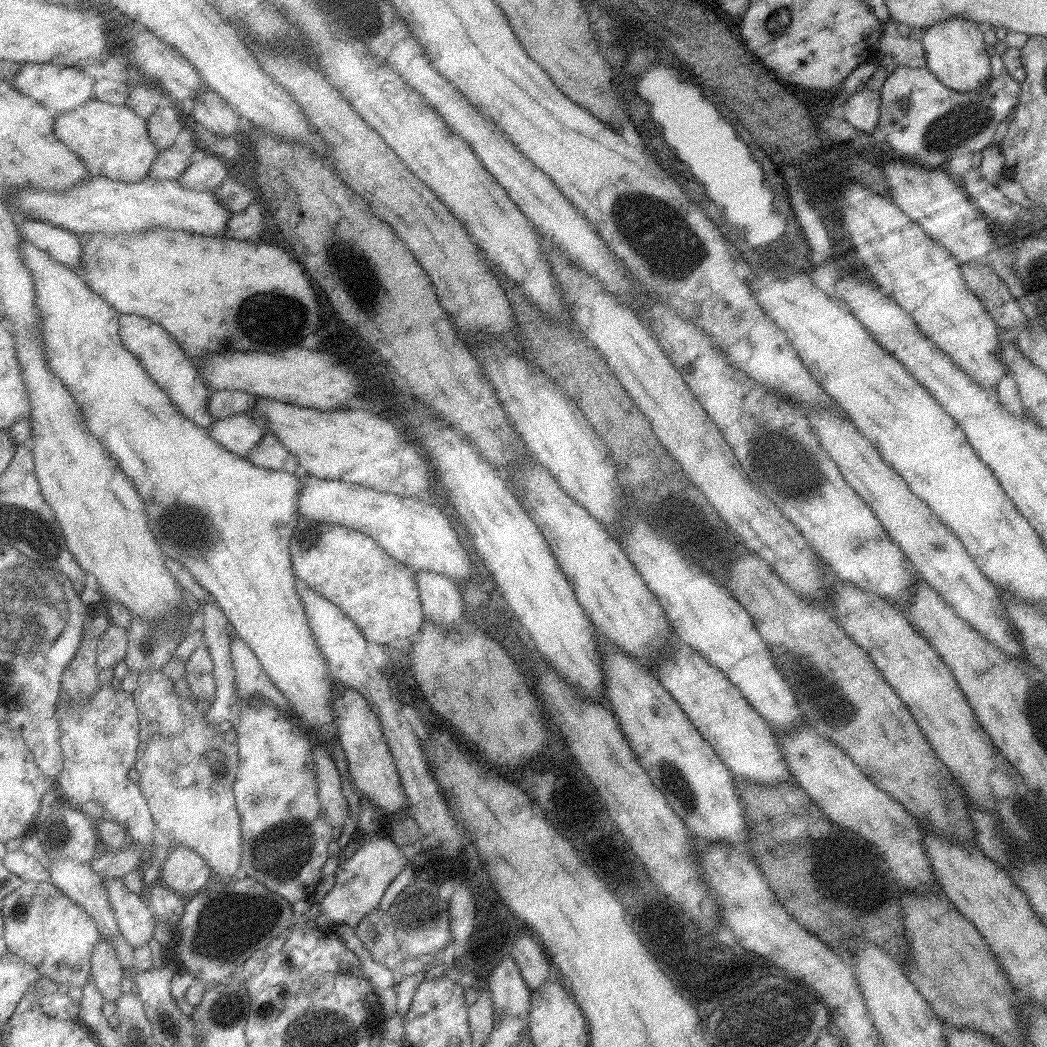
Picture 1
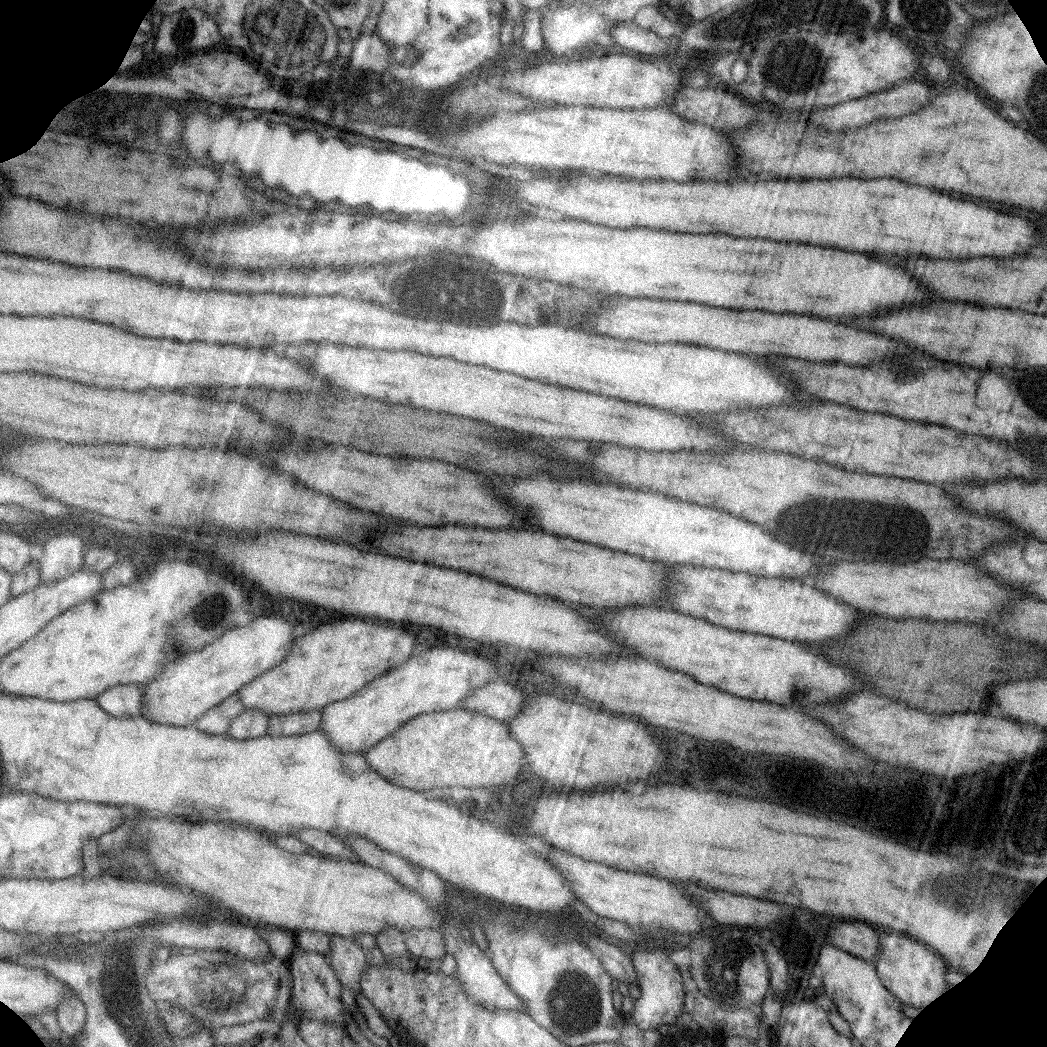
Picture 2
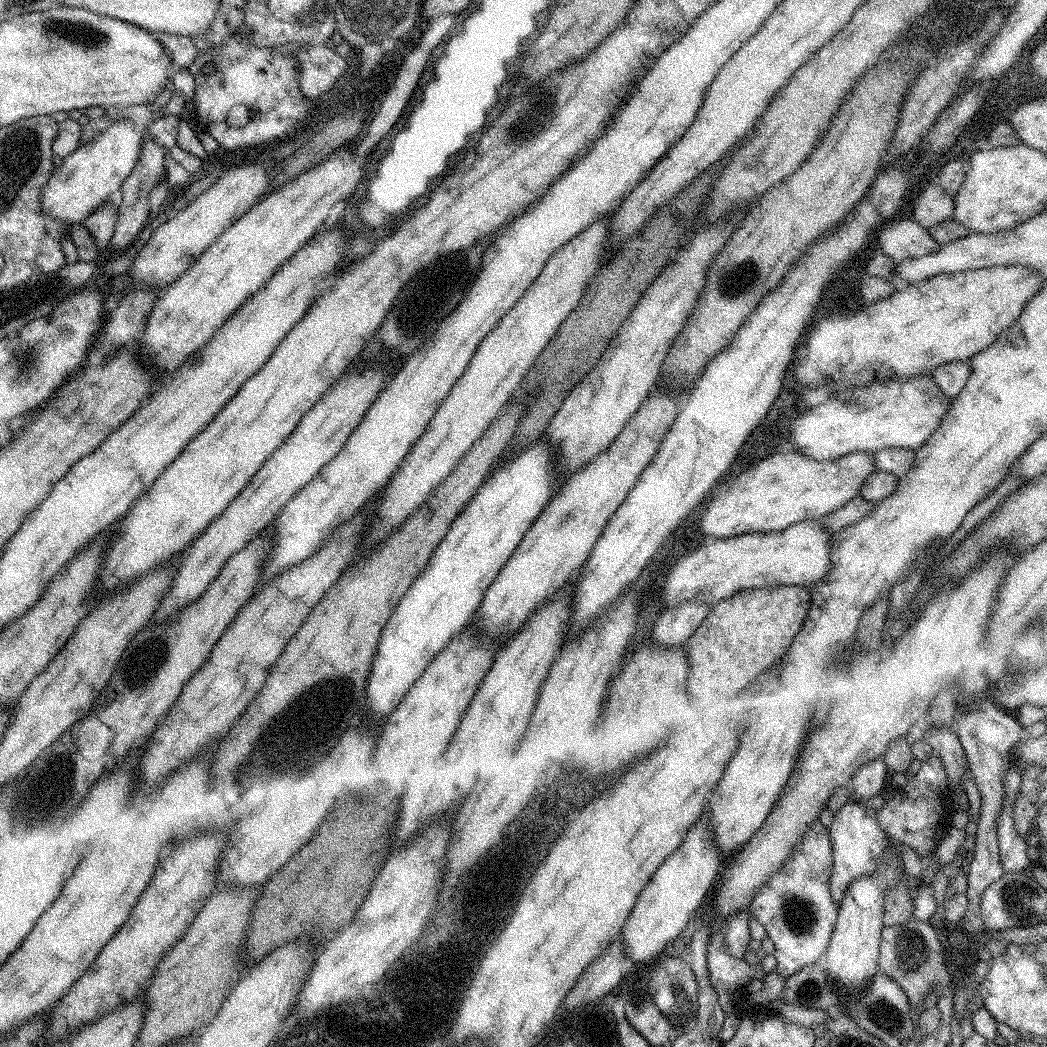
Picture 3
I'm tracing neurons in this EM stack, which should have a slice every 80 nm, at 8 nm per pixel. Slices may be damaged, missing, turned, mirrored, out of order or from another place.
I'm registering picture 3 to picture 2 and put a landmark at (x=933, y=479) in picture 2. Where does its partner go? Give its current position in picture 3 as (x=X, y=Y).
(x=197, y=765)

